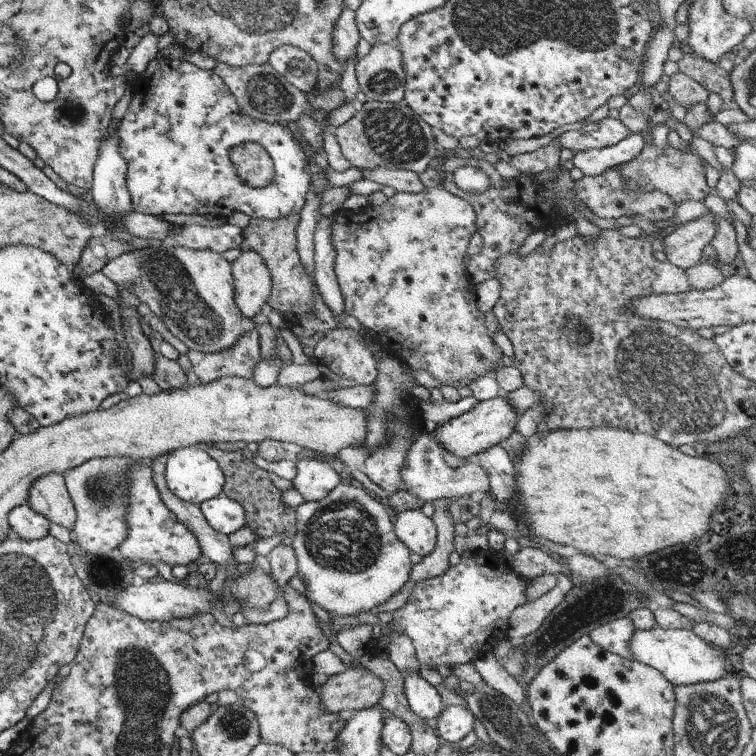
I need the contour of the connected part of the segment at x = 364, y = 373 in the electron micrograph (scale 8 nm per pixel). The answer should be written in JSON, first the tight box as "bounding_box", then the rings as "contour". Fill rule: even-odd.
{"bounding_box":[312,327,377,388],"contour":[[[334,327],[321,340],[316,342],[312,351],[314,361],[320,377],[333,382],[337,388],[357,385],[371,385],[377,376],[375,357],[367,350],[362,331]]]}

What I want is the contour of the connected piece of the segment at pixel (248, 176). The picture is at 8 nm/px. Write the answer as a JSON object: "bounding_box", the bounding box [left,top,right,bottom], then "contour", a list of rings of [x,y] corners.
{"bounding_box":[229,142,273,187],"contour":[[[243,142],[229,150],[229,160],[246,186],[255,187],[269,184],[268,178],[273,176],[273,162],[266,149],[260,144]]]}

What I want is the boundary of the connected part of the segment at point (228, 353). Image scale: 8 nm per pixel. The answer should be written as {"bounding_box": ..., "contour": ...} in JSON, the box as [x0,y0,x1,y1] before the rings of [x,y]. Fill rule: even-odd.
{"bounding_box":[187,329,259,384],"contour":[[[255,329],[243,332],[233,346],[215,354],[203,354],[187,349],[191,370],[201,384],[209,384],[223,377],[252,380],[253,366],[259,362],[259,336]]]}

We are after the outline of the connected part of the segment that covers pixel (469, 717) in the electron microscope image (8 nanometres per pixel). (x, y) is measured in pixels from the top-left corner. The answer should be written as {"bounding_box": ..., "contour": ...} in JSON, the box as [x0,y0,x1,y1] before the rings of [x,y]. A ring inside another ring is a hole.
{"bounding_box":[437,706,473,744],"contour":[[[445,706],[437,716],[437,734],[451,744],[457,744],[473,728],[473,713],[463,706]]]}

